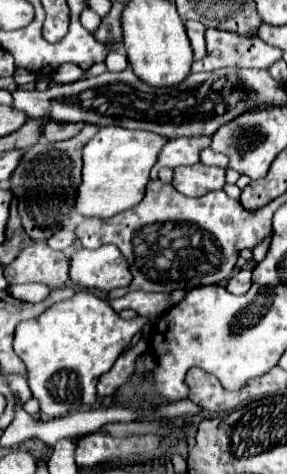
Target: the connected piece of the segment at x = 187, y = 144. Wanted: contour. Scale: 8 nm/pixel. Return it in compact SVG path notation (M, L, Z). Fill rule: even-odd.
M199 136L199 138L178 138L173 140L173 148L167 144L157 160L157 164L151 170L151 180L157 180L157 174L161 168L177 168L177 166L191 166L199 162L199 154L209 148L211 138Z

